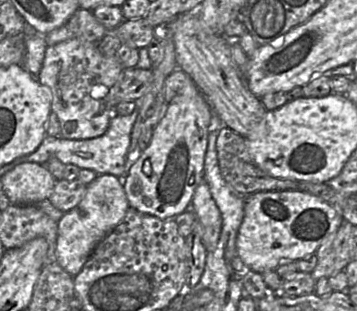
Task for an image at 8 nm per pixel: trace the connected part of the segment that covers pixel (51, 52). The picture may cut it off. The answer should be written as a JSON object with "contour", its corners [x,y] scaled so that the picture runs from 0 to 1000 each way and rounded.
{"contour":[[[202,122],[134,148],[126,164],[101,254],[143,293],[143,357],[165,383],[171,444],[235,450],[286,437],[303,418],[311,379],[325,373],[325,344],[303,344],[300,312],[347,219],[325,180],[291,180],[275,141]]]}

